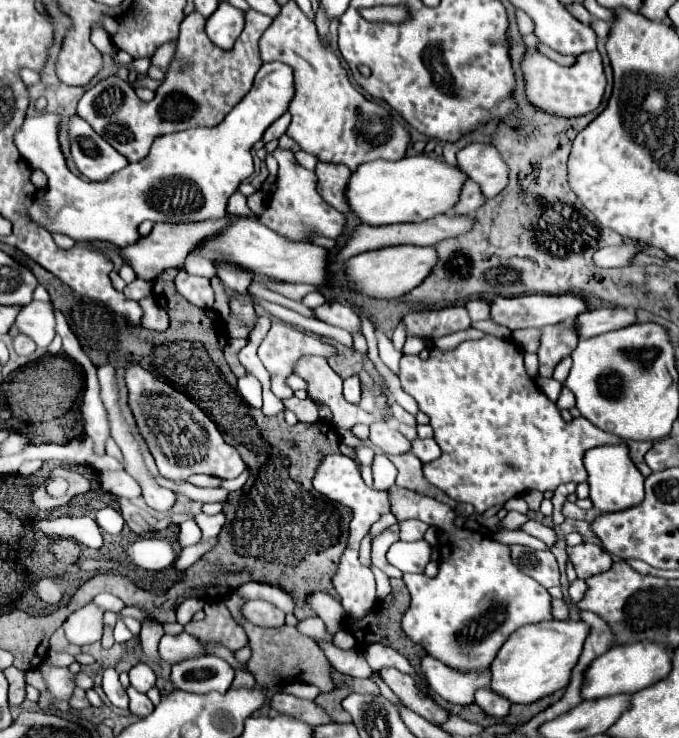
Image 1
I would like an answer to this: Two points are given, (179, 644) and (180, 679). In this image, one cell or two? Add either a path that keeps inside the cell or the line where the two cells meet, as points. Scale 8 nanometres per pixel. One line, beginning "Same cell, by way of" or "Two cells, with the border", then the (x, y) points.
Two cells, with the border (172, 664), (185, 661), (186, 659), (200, 658), (203, 654), (209, 656), (217, 655), (225, 659), (235, 670)

